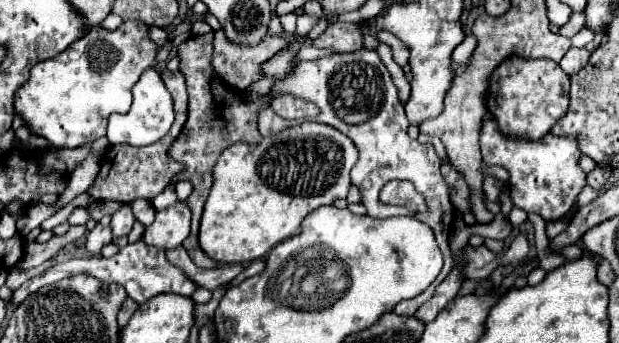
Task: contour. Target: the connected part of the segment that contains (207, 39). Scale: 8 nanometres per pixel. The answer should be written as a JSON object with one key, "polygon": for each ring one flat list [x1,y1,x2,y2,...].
{"polygon":[[206,33,206,35,192,35,188,41,184,41,182,45,178,45,178,57,180,57,180,71,186,77,186,87,188,87,188,95,190,95,190,103,188,103,188,121,184,125,184,133,180,133,178,141,172,145,170,149,170,157,186,163,186,171,180,177,174,177,174,181,186,179,194,183,194,193,186,199,186,203,192,209,191,231,188,235,188,241,182,243,182,247,188,251,190,259,202,267,202,269,212,269,218,263,212,261,200,247,198,247,198,232,206,197,210,193,212,187,212,169,220,157,220,153,234,145,234,143,260,143,262,135,258,131,258,113,260,109,268,107,268,95,258,97,256,101,246,99,246,95,242,93,242,97,238,95,238,89,226,85,214,71,212,67,212,41,214,41,214,33]]}

